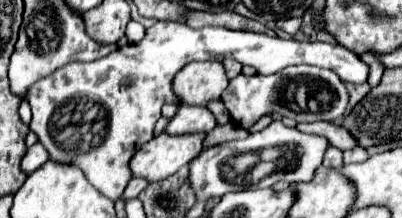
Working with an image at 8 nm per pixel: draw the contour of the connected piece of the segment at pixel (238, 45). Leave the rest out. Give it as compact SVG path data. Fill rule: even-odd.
M164 20L150 26L142 42L126 44L94 62L72 62L32 86L32 92L26 96L28 104L32 106L30 130L38 136L38 142L44 144L50 160L78 166L88 182L106 198L122 200L124 188L132 178L128 172L128 160L144 142L152 140L162 104L176 102L176 96L172 94L174 74L194 60L218 60L226 56L238 60L240 64L252 66L258 74L274 74L288 64L312 64L336 72L342 82L362 84L370 72L370 66L344 46L328 42L282 40L270 38L266 34L236 32L228 28L194 30L180 22ZM90 104L100 106L100 110L106 114L104 144L100 144L96 152L76 154L76 150L64 148L66 140L60 140L60 134L74 124L76 114L80 114L80 106Z

